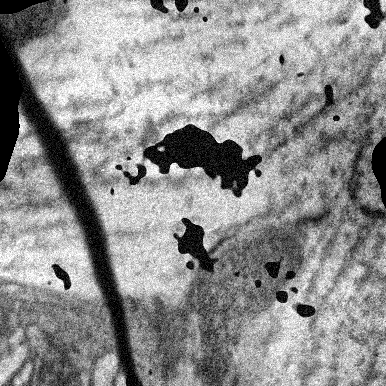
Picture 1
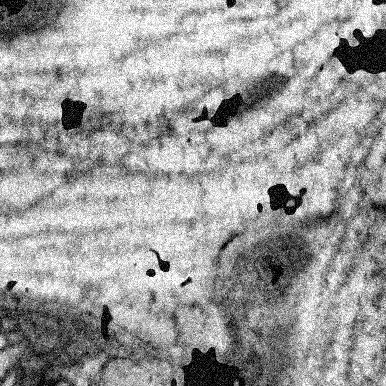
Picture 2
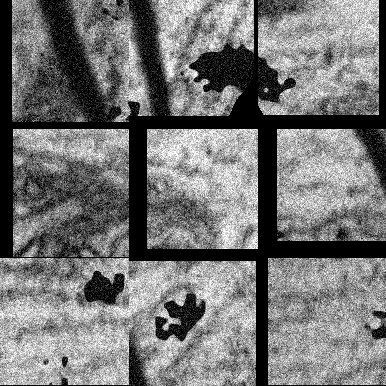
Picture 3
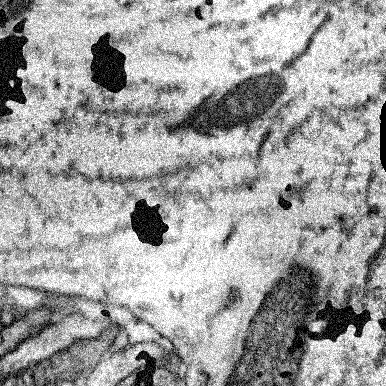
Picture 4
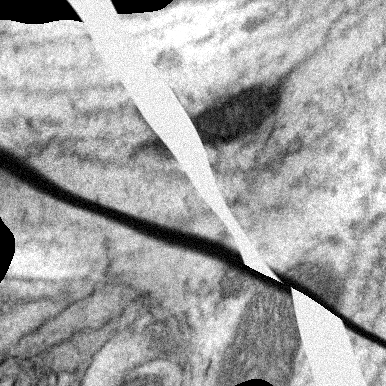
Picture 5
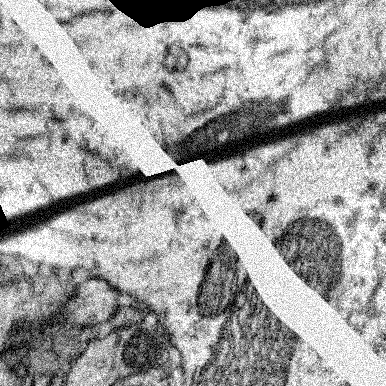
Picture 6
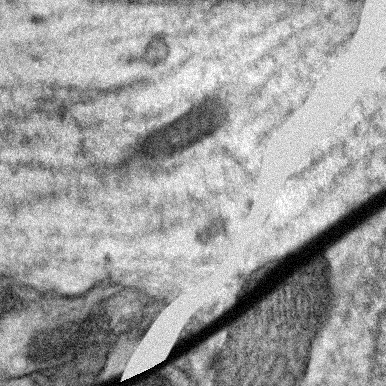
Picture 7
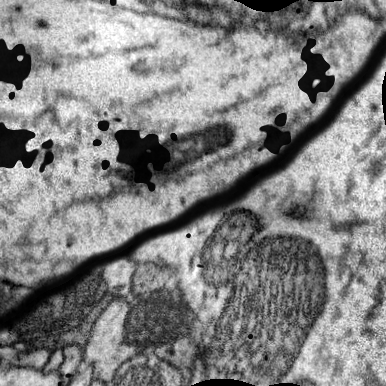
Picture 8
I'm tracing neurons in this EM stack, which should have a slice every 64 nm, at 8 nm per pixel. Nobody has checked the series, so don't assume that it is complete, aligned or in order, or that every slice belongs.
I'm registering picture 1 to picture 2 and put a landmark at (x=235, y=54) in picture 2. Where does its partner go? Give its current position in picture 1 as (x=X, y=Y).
(x=221, y=59)

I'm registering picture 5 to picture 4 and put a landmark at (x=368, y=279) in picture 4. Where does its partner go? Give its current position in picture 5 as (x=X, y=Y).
(x=381, y=280)

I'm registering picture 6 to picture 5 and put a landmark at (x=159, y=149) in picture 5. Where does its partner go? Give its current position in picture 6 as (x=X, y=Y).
(x=194, y=143)

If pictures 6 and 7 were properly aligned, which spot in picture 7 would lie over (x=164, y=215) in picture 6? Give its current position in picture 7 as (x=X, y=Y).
(x=188, y=234)

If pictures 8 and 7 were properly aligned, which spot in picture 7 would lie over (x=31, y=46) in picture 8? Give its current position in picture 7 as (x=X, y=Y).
(x=19, y=40)

